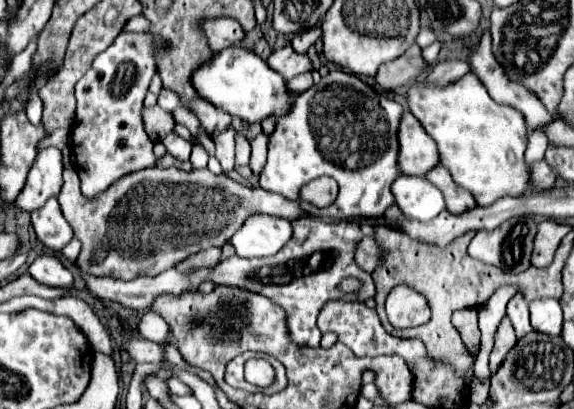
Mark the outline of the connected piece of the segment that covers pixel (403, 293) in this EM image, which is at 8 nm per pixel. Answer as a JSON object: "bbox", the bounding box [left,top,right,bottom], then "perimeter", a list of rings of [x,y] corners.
{"bbox":[387,285,431,329],"perimeter":[[[407,285],[395,287],[387,295],[387,319],[393,327],[405,329],[427,323],[431,317],[427,301],[417,291],[411,291]]]}

